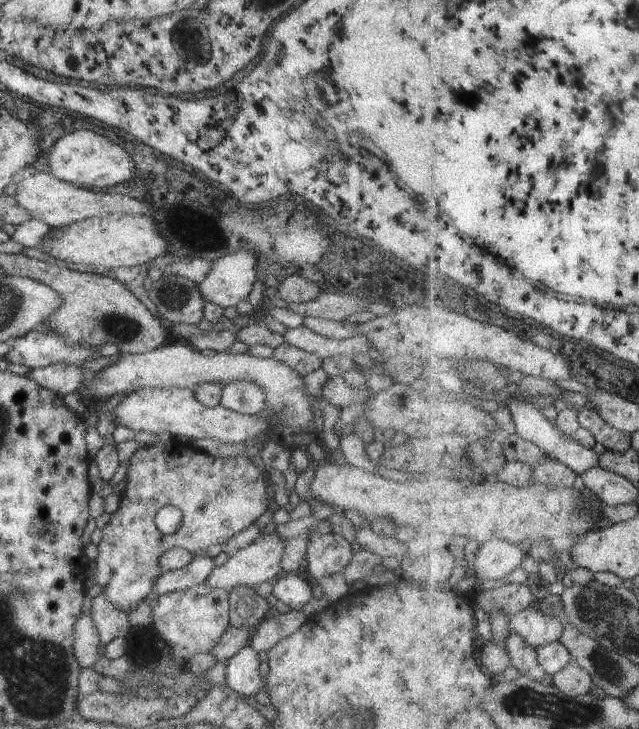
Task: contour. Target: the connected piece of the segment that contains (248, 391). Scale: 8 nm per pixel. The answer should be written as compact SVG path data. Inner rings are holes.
M236 380L222 386L220 405L228 410L252 416L265 410L266 392L250 382L250 380Z

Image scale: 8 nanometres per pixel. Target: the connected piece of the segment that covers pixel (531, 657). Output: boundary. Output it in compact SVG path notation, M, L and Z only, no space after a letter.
M513 630L512 634L510 634L506 647L511 654L513 664L520 674L530 675L534 680L538 680L538 682L547 684L552 682L552 676L540 664L537 648L530 646L516 631Z

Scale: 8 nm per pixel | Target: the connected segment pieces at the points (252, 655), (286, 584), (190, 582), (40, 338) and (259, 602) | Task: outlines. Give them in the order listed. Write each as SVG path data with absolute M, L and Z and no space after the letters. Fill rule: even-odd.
M248 644L242 647L226 664L226 684L241 696L258 696L260 690L266 691L266 680L260 676L258 653Z
M285 573L273 582L273 595L293 610L302 611L313 599L311 583L301 580L296 574Z
M204 553L198 554L184 568L160 574L154 582L153 595L162 596L204 583L213 567L216 565L213 564L212 558Z
M31 330L26 336L15 338L12 348L6 354L6 360L12 364L28 366L28 368L46 368L52 364L74 364L83 369L86 361L100 358L94 346L66 344L62 336L54 334L54 330Z
M239 585L238 588L232 588L228 596L229 624L232 624L234 628L250 630L257 626L262 618L268 617L270 606L253 587Z

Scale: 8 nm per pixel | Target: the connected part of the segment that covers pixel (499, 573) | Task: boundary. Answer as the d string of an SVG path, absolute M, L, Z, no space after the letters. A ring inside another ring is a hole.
M488 540L478 550L474 569L464 571L464 574L470 574L477 582L500 580L518 570L528 555L522 546L512 544L509 540Z

